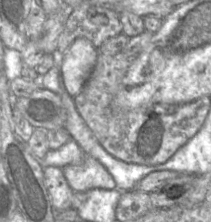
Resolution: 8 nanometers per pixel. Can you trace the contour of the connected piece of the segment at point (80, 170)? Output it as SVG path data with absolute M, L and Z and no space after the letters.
M86 155L80 164L63 167L65 178L73 191L87 192L94 188L117 189L109 171L95 158Z

